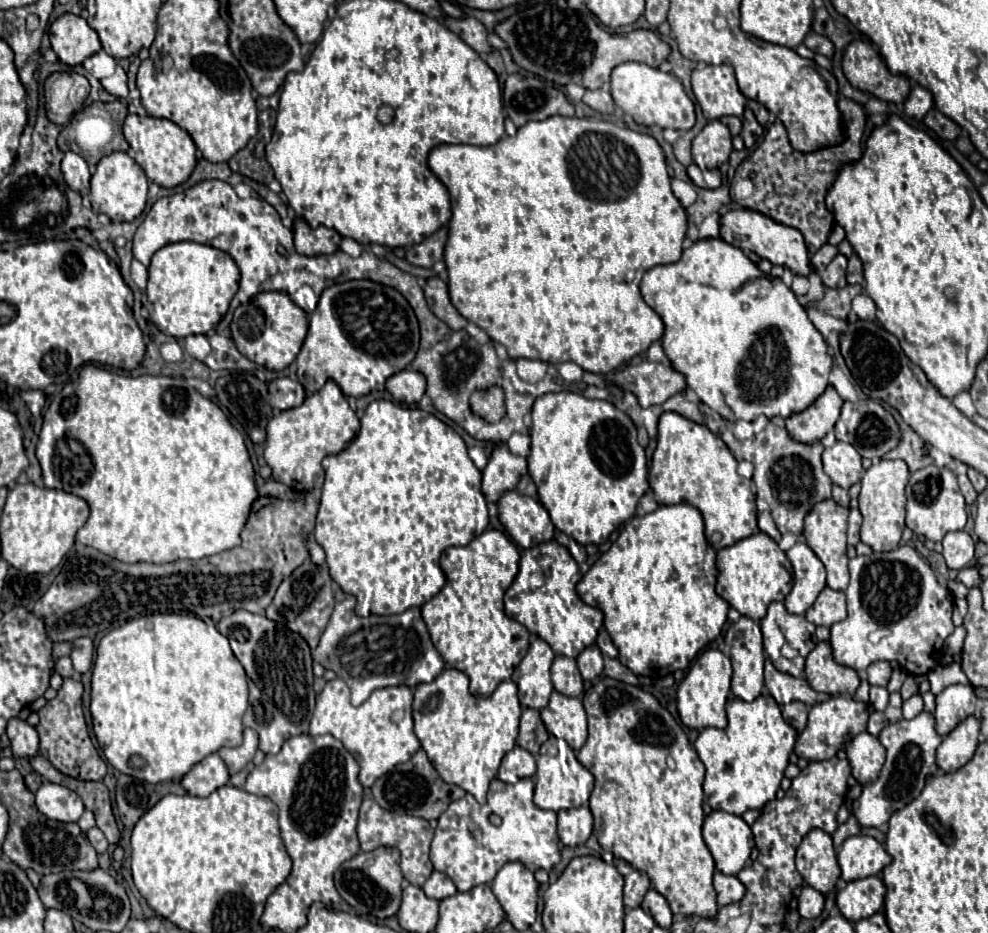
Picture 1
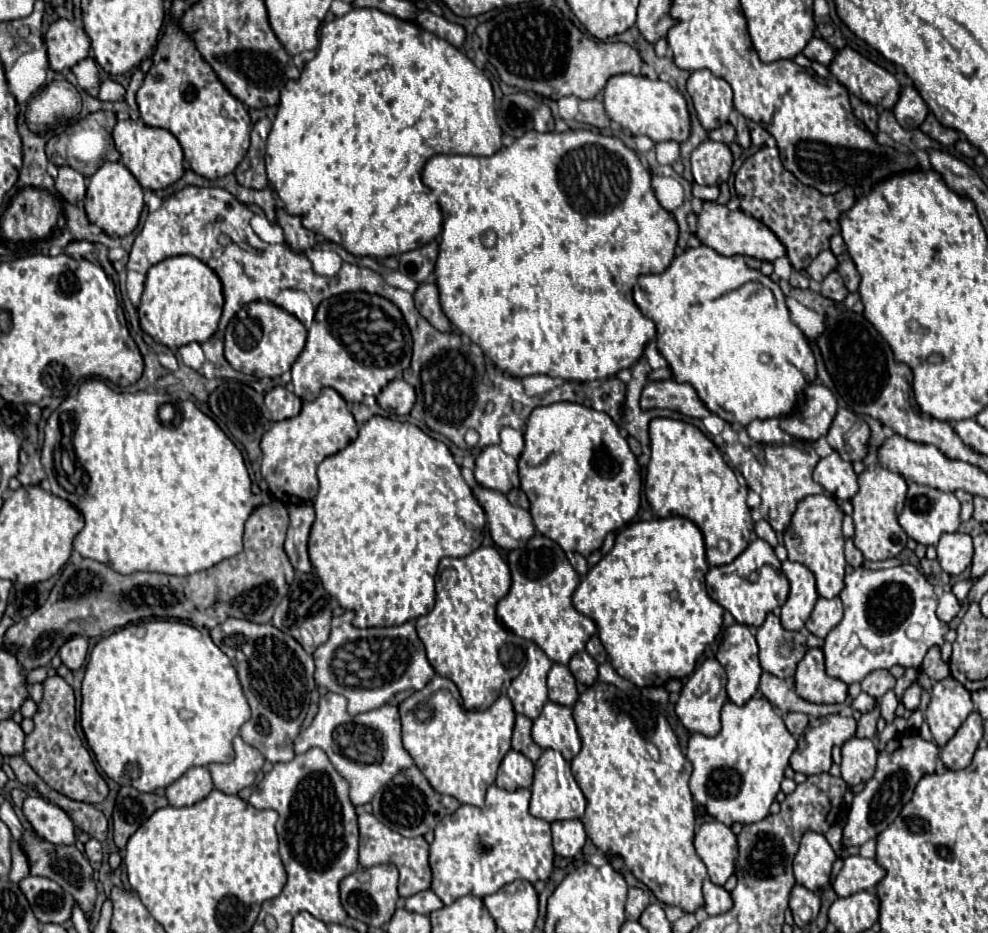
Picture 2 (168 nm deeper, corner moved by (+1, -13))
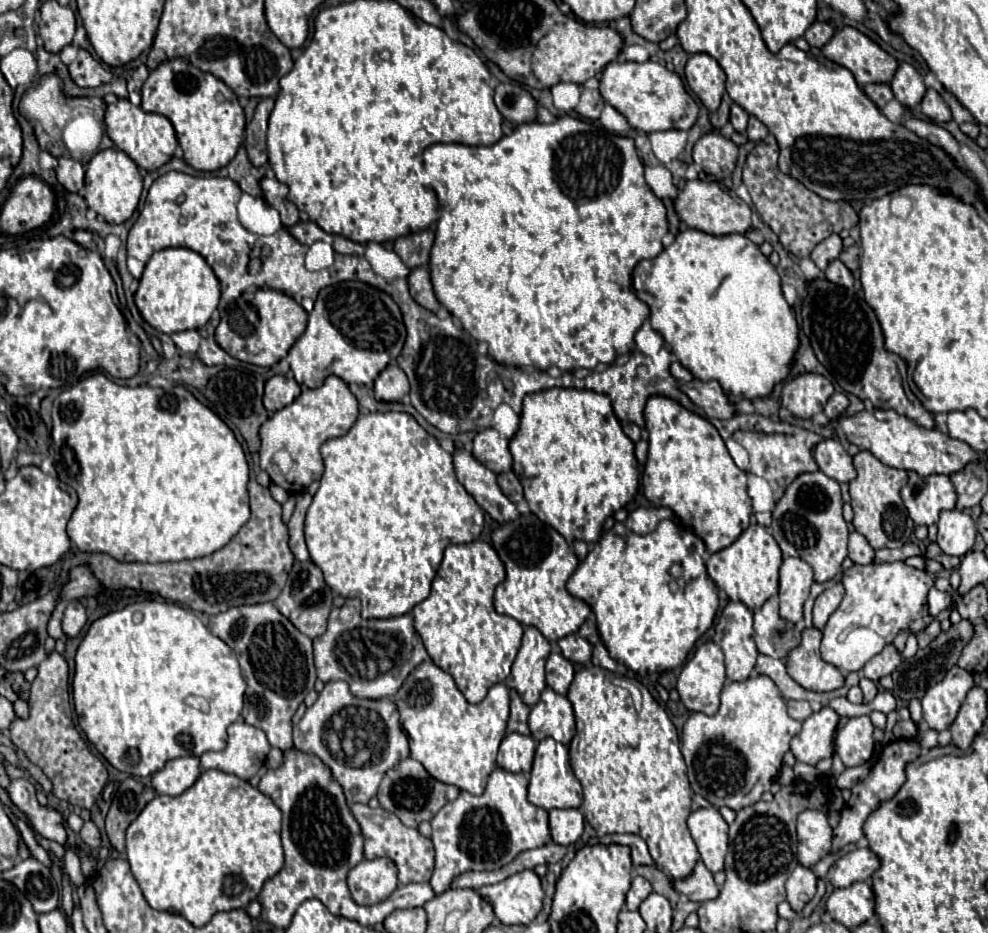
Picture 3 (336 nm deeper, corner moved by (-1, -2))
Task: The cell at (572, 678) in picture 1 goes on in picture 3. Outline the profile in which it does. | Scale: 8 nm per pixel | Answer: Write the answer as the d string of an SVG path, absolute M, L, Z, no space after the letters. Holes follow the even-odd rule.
M554 651L546 659L546 685L554 689L560 695L566 695L570 683L574 679L574 667L568 659L562 657L562 653Z

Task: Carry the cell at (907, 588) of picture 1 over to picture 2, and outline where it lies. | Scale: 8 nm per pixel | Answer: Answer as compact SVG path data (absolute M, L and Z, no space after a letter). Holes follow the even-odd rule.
M902 564L886 570L868 570L856 568L846 576L846 586L840 592L844 604L842 622L826 636L824 656L826 656L826 674L838 678L846 684L860 682L866 674L874 670L890 670L892 666L920 670L924 656L932 646L944 644L944 634L950 630L946 622L936 616L938 596L932 584L918 572L912 564ZM910 624L922 626L920 638L908 638L906 630ZM852 634L858 636L860 646L854 652L846 652L848 640Z

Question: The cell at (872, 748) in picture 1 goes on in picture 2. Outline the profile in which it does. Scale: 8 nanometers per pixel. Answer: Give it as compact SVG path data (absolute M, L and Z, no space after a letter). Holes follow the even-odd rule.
M850 738L842 746L842 778L848 786L868 782L876 772L878 750L868 738Z

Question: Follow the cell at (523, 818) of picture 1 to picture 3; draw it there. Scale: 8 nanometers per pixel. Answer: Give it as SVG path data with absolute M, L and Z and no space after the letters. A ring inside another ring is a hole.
M496 767L490 773L488 787L482 795L472 795L468 791L462 791L460 797L448 805L444 805L436 817L432 819L432 843L434 843L434 873L430 879L430 887L434 893L442 893L448 889L450 881L466 871L494 871L502 865L510 863L518 853L542 847L552 841L550 829L548 829L548 813L526 799L526 787L528 777L522 773L510 773L506 769Z

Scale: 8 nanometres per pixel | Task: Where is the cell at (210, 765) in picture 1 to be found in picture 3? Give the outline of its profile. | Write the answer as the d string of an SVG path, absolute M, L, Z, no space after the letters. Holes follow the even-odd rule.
M178 757L166 761L166 765L152 775L152 787L158 795L184 793L202 773L198 757Z

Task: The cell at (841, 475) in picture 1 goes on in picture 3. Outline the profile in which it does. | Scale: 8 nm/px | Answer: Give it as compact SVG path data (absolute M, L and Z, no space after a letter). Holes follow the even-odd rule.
M824 439L814 449L814 459L818 469L838 483L850 483L856 477L856 469L852 465L852 457L840 445L838 439Z

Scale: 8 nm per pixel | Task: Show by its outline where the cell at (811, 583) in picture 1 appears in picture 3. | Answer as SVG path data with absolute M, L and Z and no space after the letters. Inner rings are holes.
M784 557L784 563L780 567L780 617L790 621L790 623L800 623L802 621L802 605L810 595L810 585L814 583L814 575L812 575L812 567L798 559L798 557Z

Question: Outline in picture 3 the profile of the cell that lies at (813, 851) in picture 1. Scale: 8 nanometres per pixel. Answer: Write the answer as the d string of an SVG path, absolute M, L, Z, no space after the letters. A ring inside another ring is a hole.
M806 809L796 819L798 825L798 861L804 867L814 867L830 853L832 827L824 811Z

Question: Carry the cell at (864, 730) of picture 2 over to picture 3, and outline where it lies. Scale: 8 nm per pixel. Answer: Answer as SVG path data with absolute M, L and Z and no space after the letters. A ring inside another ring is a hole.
M860 675L860 689L862 689L862 693L864 693L864 703L872 701L874 695L878 693L878 687L876 687L870 679L866 679L864 675Z

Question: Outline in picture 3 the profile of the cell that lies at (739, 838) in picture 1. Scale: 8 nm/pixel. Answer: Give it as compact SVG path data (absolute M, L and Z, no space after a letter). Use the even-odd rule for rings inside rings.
M702 807L692 811L686 823L708 871L722 871L728 849L728 823L724 817L716 807Z

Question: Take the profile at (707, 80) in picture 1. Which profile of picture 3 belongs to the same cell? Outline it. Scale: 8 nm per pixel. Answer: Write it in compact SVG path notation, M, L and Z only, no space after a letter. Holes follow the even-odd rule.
M694 53L690 55L684 73L688 87L702 101L702 105L708 111L716 111L724 95L724 83L726 83L726 75L716 63L716 59L712 59L706 53Z

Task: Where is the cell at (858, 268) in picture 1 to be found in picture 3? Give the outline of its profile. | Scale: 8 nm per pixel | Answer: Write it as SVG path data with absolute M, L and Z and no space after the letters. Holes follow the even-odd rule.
M852 245L852 247L846 247L840 255L840 261L854 273L858 269L858 255L860 255L860 249L858 245Z

